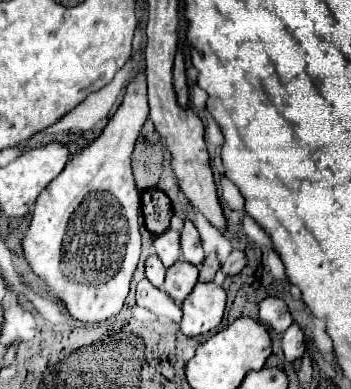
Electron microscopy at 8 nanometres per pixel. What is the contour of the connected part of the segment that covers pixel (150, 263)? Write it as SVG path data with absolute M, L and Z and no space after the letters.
M149 256L149 258L147 258L145 274L147 274L147 280L149 280L153 286L157 286L157 288L163 286L165 272L167 272L167 268L165 268L163 262L159 260L159 256Z

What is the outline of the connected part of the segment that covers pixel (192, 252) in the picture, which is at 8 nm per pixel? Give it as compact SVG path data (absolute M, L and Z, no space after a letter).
M185 220L183 232L181 232L181 250L183 250L183 260L187 260L193 266L199 266L205 260L199 232L191 220Z

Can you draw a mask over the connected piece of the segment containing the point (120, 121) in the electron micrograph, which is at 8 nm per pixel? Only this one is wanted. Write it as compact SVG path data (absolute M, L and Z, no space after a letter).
M141 72L129 86L123 104L109 120L105 130L97 140L83 148L73 160L67 162L63 172L39 194L37 208L23 240L25 258L33 272L45 280L51 294L59 298L67 312L81 322L103 322L119 314L129 294L129 284L141 254L141 234L139 234L139 194L131 174L131 152L139 138L139 132L149 116L147 106L147 84Z

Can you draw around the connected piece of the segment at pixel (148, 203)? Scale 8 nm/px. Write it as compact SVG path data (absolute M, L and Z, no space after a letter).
M147 190L143 194L143 216L145 216L145 226L153 234L161 234L169 228L169 220L173 216L171 210L171 200L167 198L165 192L161 190Z

